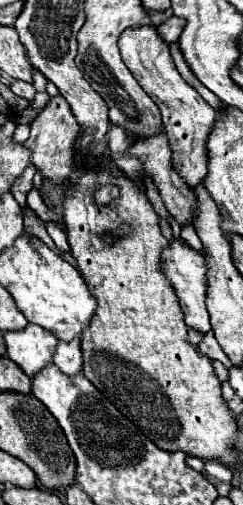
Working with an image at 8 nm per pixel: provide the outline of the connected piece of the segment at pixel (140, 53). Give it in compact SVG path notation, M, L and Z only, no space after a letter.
M146 25L146 27L126 29L118 45L120 45L120 55L124 65L130 69L130 73L134 75L138 85L146 91L146 95L158 105L162 113L164 133L172 149L174 169L182 173L182 179L194 191L194 187L198 187L208 173L206 139L214 127L216 111L180 77L180 73L174 67L172 55L168 51L168 43L162 37L158 37L156 27Z

